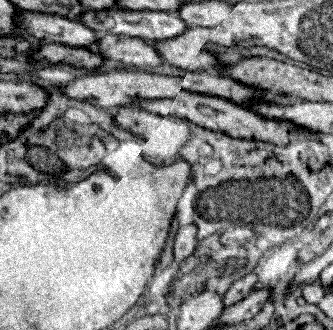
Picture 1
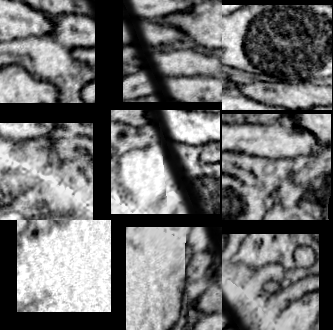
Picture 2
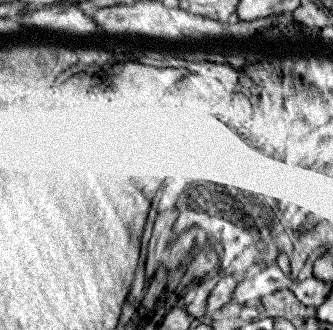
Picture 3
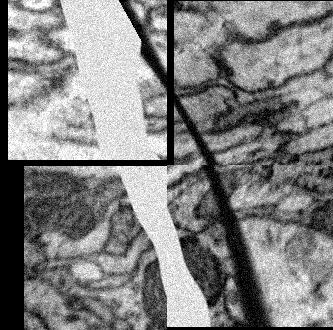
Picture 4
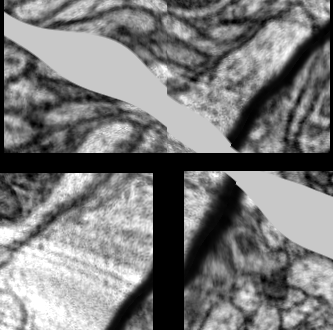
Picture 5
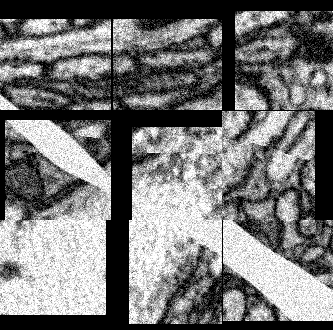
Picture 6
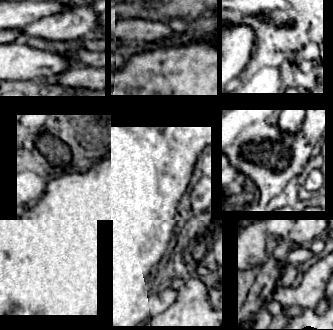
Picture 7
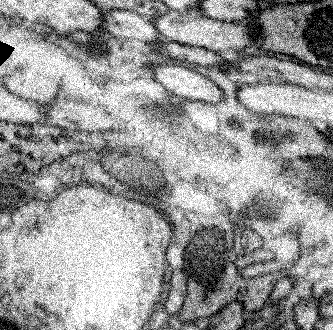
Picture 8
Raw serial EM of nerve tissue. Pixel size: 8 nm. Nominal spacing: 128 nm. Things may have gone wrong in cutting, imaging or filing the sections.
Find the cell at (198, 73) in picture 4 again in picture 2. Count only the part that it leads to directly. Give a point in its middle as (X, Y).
(83, 30)

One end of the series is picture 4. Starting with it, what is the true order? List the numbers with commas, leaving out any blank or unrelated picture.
4, 8, 2, 1, 3, 7, 6, 5

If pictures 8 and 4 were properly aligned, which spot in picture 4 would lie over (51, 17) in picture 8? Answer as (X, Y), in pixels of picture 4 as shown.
(302, 50)

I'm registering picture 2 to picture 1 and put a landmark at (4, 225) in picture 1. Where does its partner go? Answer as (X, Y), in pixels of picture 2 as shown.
(53, 225)

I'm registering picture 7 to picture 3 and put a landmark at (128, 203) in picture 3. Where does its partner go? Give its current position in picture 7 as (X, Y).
(156, 181)

